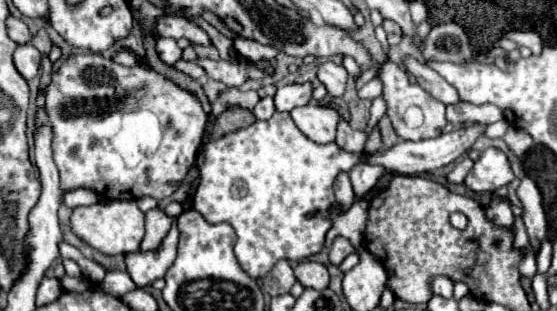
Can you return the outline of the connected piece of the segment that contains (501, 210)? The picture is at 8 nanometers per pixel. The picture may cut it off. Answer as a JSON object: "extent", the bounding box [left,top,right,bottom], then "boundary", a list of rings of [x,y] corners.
{"extent":[486,195,514,227],"boundary":[[[496,195],[492,197],[492,203],[486,206],[486,213],[488,213],[488,217],[496,223],[496,225],[500,225],[500,227],[510,227],[512,223],[514,223],[514,215],[512,215],[512,209],[510,209],[510,205],[508,203],[504,203],[504,201],[500,201]]]}

